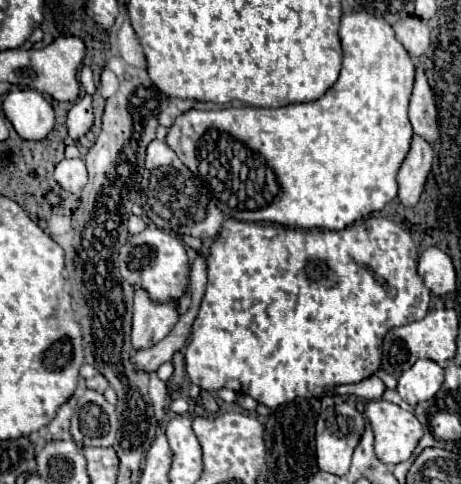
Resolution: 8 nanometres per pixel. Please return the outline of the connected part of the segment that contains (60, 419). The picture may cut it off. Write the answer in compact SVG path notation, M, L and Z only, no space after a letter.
M71 397L65 405L59 407L55 419L49 423L49 433L53 441L63 441L63 439L71 439L69 435L69 419L75 411L75 397Z

